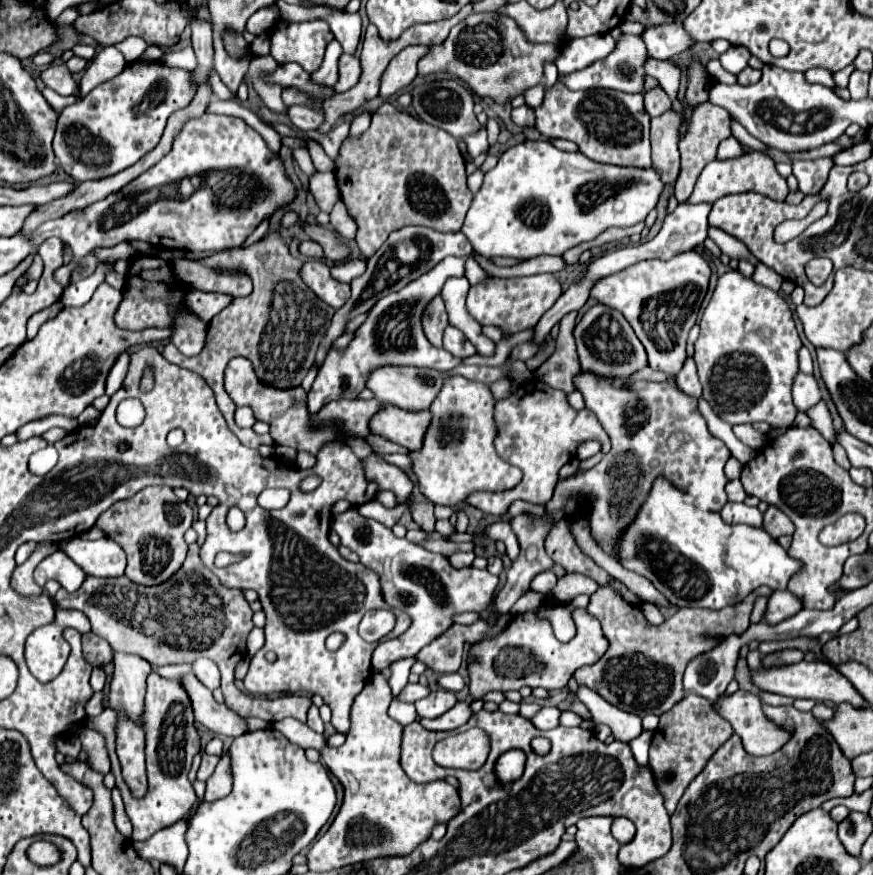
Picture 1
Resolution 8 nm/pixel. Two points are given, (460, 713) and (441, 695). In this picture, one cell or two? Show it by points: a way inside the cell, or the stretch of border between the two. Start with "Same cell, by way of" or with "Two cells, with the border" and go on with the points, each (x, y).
Two cells, with the border (417, 718), (436, 719), (437, 717), (443, 716), (447, 711), (449, 711), (449, 709), (452, 709), (455, 706), (455, 703), (458, 702)

